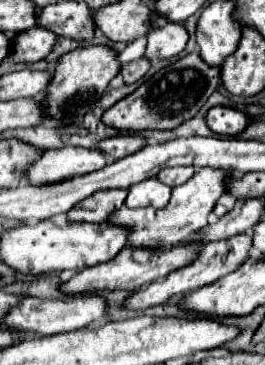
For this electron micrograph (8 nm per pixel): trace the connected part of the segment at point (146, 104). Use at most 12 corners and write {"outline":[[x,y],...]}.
{"outline":[[196,52],[102,114],[124,132],[174,130],[220,84]]}

